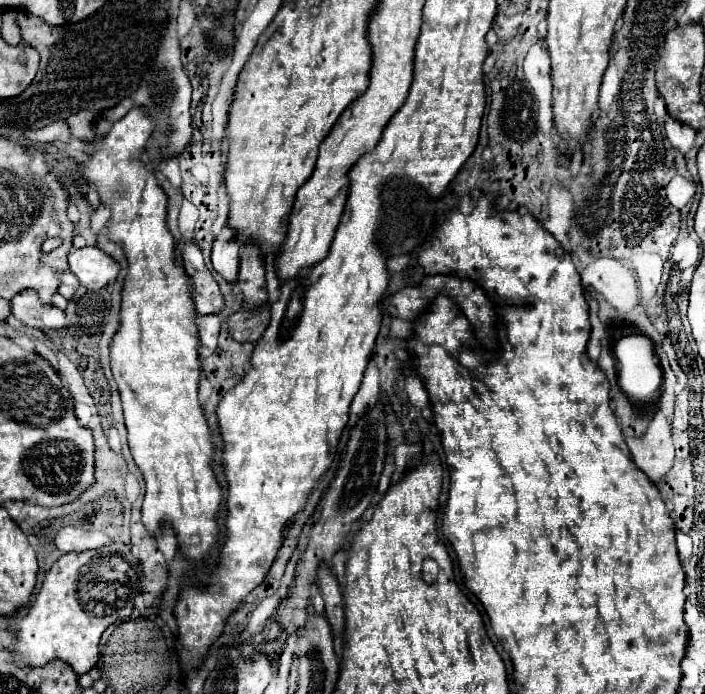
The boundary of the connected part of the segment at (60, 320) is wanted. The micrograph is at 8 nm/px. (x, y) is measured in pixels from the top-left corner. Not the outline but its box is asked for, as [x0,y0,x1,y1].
[12,289,68,329]

